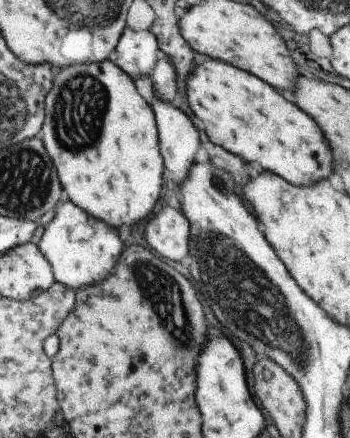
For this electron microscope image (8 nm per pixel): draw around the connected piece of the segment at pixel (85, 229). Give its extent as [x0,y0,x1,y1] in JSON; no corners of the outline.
[38,201,124,292]

